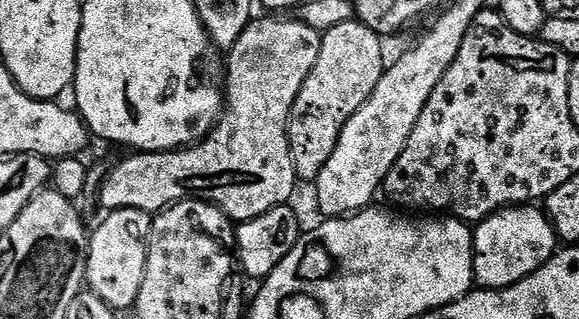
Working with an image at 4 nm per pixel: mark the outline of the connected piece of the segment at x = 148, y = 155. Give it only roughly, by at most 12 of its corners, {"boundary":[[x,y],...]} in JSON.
{"boundary":[[253,18],[224,110],[103,176],[105,212],[207,199],[237,224],[296,191],[294,101],[321,32]]}

